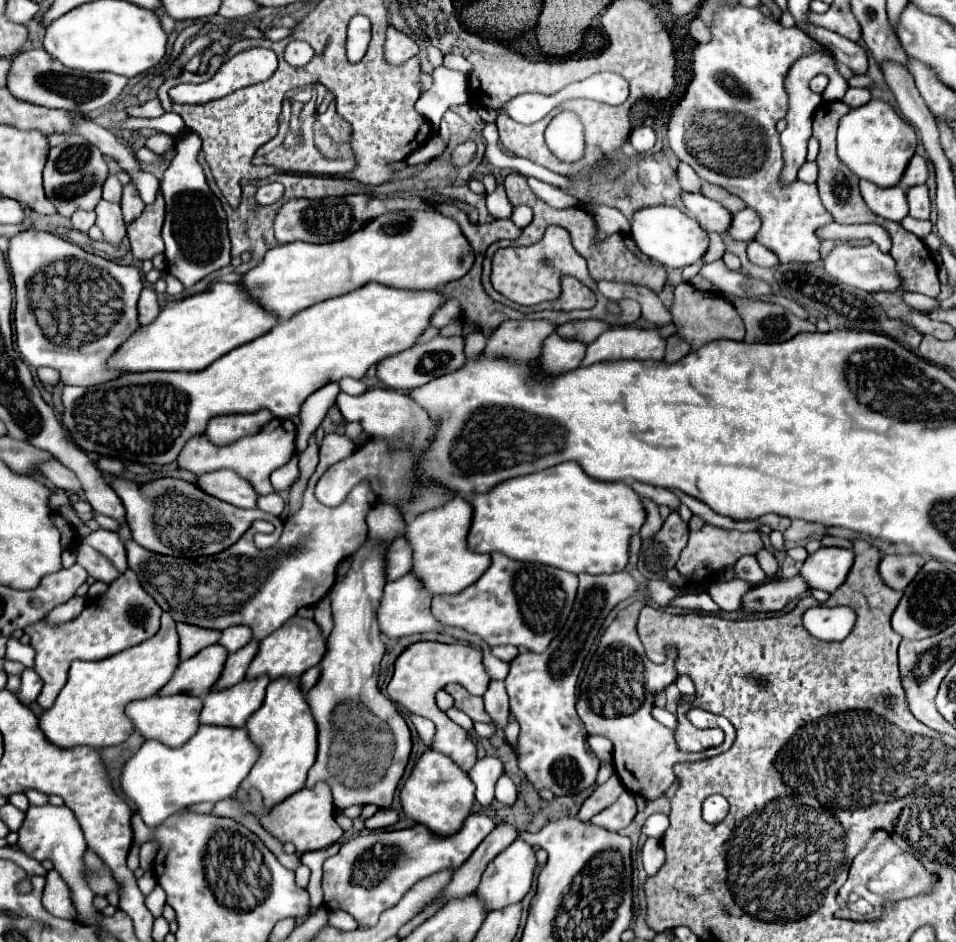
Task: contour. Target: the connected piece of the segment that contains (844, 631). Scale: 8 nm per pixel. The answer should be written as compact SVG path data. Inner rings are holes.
M812 607L802 619L806 631L820 641L844 641L856 623L852 607Z

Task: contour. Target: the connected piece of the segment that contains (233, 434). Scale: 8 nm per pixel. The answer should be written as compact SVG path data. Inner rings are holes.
M258 411L248 415L224 415L210 419L204 435L214 445L230 445L242 437L258 433L272 419L270 411Z

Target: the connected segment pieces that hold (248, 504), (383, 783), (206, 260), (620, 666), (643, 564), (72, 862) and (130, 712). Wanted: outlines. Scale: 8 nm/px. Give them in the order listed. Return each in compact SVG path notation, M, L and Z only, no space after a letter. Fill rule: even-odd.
M222 469L222 471L206 473L206 475L196 475L196 483L208 495L222 499L234 507L242 507L242 509L256 507L258 495L250 487L250 483L240 479L234 471Z
M366 541L354 553L348 575L330 589L334 629L326 639L326 653L320 661L322 675L306 693L306 703L318 727L318 749L322 753L322 761L316 759L308 771L306 787L312 789L318 781L326 781L336 807L370 803L380 809L390 807L412 749L410 729L404 717L378 691L378 671L386 651L376 623L376 607L386 585L384 549L386 545L374 547Z
M194 133L184 135L184 145L178 145L178 153L164 173L162 195L166 201L166 221L162 239L166 243L168 273L174 275L186 289L196 285L206 275L230 265L230 239L226 229L226 211L220 199L210 191L204 169L198 163L200 137Z
M642 603L628 605L624 611L618 613L618 617L610 623L606 633L602 635L600 645L596 653L592 655L586 675L582 679L576 711L582 723L586 725L588 735L602 735L612 741L614 767L624 787L630 793L644 797L646 801L654 801L662 797L666 789L676 781L676 775L672 771L674 763L700 761L700 759L708 759L718 753L724 753L734 743L734 727L728 727L724 723L723 716L714 715L702 709L690 709L688 719L696 727L702 727L702 729L720 727L726 733L726 739L718 747L710 747L698 753L684 753L674 739L674 731L664 727L652 717L650 711L654 707L654 695L664 691L670 683L674 683L678 673L674 671L672 661L656 665L650 659L646 659L644 647L636 635L636 621L638 621L640 607ZM610 685L614 693L610 693Z
M676 511L668 515L662 529L650 539L642 541L638 555L638 571L646 579L662 579L666 569L672 569L680 557L680 551L688 543L688 523L680 519Z
M40 805L40 807L30 807L26 811L26 819L18 831L18 843L22 853L26 853L28 857L36 859L36 861L44 861L50 859L54 863L54 869L62 875L62 879L70 885L72 889L72 899L76 905L76 911L84 917L90 919L90 925L98 925L102 919L102 913L94 909L92 899L94 893L90 891L90 887L86 885L86 881L82 879L82 871L84 871L84 863L82 863L82 853L86 849L86 841L82 835L82 829L74 817L74 813L68 807L54 807L54 805Z
M170 695L170 697L148 697L142 701L132 701L126 707L126 715L132 719L134 731L140 733L146 741L154 739L164 743L166 747L180 747L184 745L196 731L198 731L198 713L202 709L200 697L190 695Z

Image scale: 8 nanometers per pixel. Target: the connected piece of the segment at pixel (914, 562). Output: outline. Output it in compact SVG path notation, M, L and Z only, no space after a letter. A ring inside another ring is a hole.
M884 555L878 565L882 581L896 591L902 591L924 565L922 555Z

